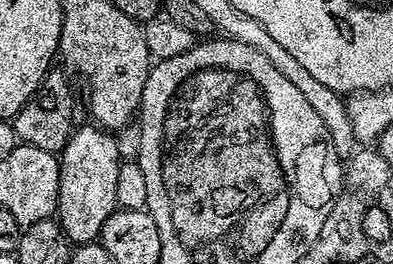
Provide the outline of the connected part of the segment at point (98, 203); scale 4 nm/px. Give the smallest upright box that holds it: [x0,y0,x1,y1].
[55,126,122,246]

